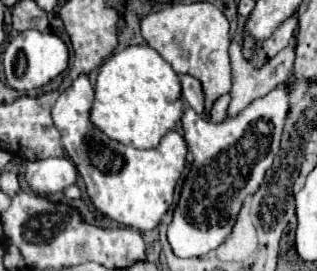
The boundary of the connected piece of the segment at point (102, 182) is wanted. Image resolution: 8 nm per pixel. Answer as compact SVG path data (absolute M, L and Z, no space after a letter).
M81 74L71 82L71 86L59 94L51 116L61 132L63 146L69 158L77 164L79 174L85 182L85 192L89 194L95 208L109 216L111 220L135 228L139 232L153 230L163 214L173 204L175 186L187 164L187 144L181 132L171 130L161 138L161 144L151 150L139 150L125 146L117 140L107 138L89 120L89 108L93 102L93 88L87 74Z

